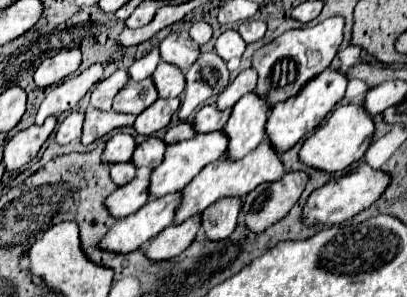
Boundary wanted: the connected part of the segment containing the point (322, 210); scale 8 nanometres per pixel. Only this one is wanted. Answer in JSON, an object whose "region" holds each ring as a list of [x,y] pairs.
{"region":[[[359,164],[357,170],[351,170],[343,176],[339,176],[337,180],[329,180],[325,186],[317,188],[305,202],[303,206],[303,224],[305,226],[315,226],[315,224],[339,224],[339,222],[345,222],[349,218],[353,218],[355,214],[359,214],[361,210],[369,208],[377,198],[379,194],[383,194],[383,190],[387,188],[389,184],[389,174],[385,172],[379,172],[379,170],[373,170],[371,166],[367,164]]]}

